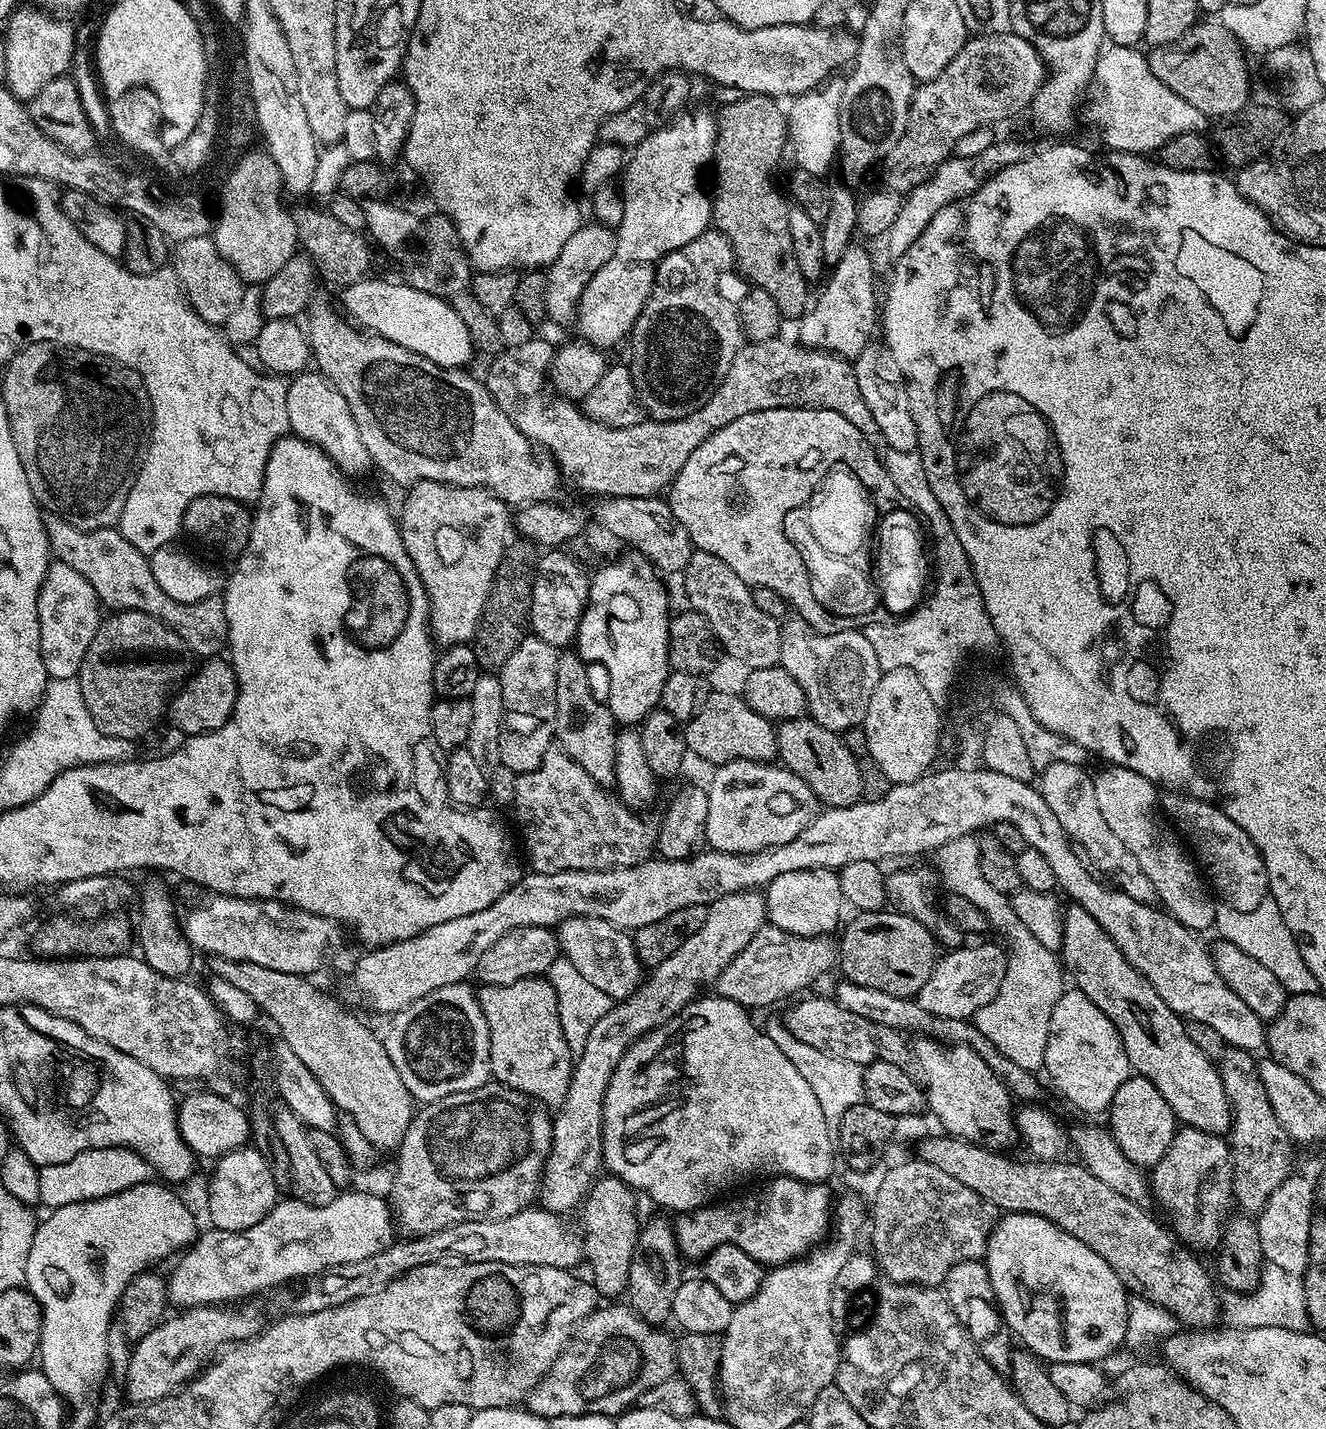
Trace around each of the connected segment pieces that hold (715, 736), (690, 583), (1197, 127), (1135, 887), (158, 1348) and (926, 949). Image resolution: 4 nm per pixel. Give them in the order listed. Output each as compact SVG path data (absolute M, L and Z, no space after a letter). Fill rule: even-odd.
M716 690L709 691L706 702L702 702L702 711L683 725L689 753L711 766L729 764L735 760L775 761L778 756L776 729L777 725L758 714L758 710L744 701L743 695L736 693L735 696L732 692Z
M694 550L690 561L681 573L687 604L706 618L721 649L746 665L747 669L777 667L781 658L781 623L770 618L755 605L751 585L742 581L738 574L717 555Z
M1109 43L1096 59L1094 92L1096 88L1096 124L1100 127L1103 147L1114 152L1155 153L1161 145L1178 134L1187 132L1203 133L1209 127L1209 117L1198 106L1190 106L1186 98L1178 98L1168 84L1158 82L1148 65L1147 55L1139 47L1127 48L1121 44Z
M1054 762L1052 766L1046 766L1046 770L1038 776L1042 798L1046 798L1046 806L1054 810L1058 822L1062 822L1062 830L1066 830L1068 839L1082 849L1087 863L1105 881L1111 882L1121 892L1130 894L1134 902L1152 904L1156 900L1154 886L1150 878L1146 878L1142 866L1138 866L1138 858L1126 850L1126 845L1115 836L1114 830L1110 830L1106 818L1102 818L1102 810L1098 807L1098 798L1094 794L1094 779L1090 772L1088 776L1086 769L1087 767L1070 762Z
M205 1304L202 1308L186 1308L169 1315L146 1338L135 1341L126 1374L124 1391L133 1405L149 1404L180 1391L221 1350L249 1340L261 1331L256 1312L239 1312L236 1306ZM172 1316L172 1317L171 1317ZM133 1400L133 1401L132 1401Z
M895 910L856 912L853 917L838 936L838 968L844 971L843 979L870 986L870 990L915 998L942 955L934 934L922 922L914 922L914 918Z

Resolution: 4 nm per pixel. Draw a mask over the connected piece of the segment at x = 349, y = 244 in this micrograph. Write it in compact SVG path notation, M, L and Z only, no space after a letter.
M292 206L289 212L295 228L297 245L305 255L311 256L313 261L318 263L318 270L323 279L325 277L334 284L347 286L355 284L369 273L367 271L372 262L372 248L363 233L350 230L323 209Z

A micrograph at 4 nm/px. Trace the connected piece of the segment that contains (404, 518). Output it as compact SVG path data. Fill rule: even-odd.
M423 480L411 485L405 492L408 493L404 496L400 512L398 508L398 523L406 552L410 554L428 595L428 626L432 639L441 649L467 644L476 635L498 562L502 562L504 545L510 540L509 505L497 498L489 488L454 486L446 482Z

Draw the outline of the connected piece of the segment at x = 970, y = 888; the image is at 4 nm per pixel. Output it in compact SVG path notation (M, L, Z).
M975 835L954 838L937 848L934 853L938 873L945 889L974 902L982 914L986 914L988 927L994 933L1004 936L1003 943L1008 953L1006 978L998 986L998 994L974 1017L976 1029L995 1046L1010 1062L1018 1062L1027 1072L1036 1074L1044 1067L1046 1042L1050 1034L1050 1014L1058 998L1066 991L1066 973L1057 953L1046 950L1014 914L1012 901L1005 893L994 890L986 878L982 878L982 866L978 866L978 839Z

